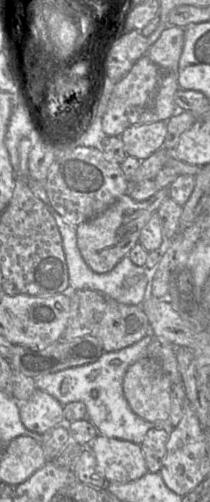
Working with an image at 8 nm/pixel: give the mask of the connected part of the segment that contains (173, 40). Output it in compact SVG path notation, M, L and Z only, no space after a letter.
M168 26L150 46L147 55L158 66L176 75L184 46L184 29Z

